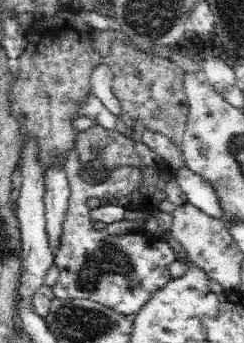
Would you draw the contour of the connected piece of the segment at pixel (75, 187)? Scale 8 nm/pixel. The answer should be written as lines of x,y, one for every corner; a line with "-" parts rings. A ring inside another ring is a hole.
75,146
66,155
64,170
66,171
71,193
68,200
69,208
65,214
65,221
62,225
60,237
60,248
54,252
54,264
59,270
57,283
52,287
57,299
89,299
101,305
110,307
123,314
137,315
138,311
151,299
151,296
161,289
171,279
169,274
169,263
175,261
175,250
171,244
165,242
157,233
134,230
125,234
109,234
106,229
95,230
90,218
88,200
99,198
105,201
122,202
127,195
134,193
143,183
143,174
135,166
119,166
115,168
110,176
100,184
88,184
79,175
80,163
79,154

